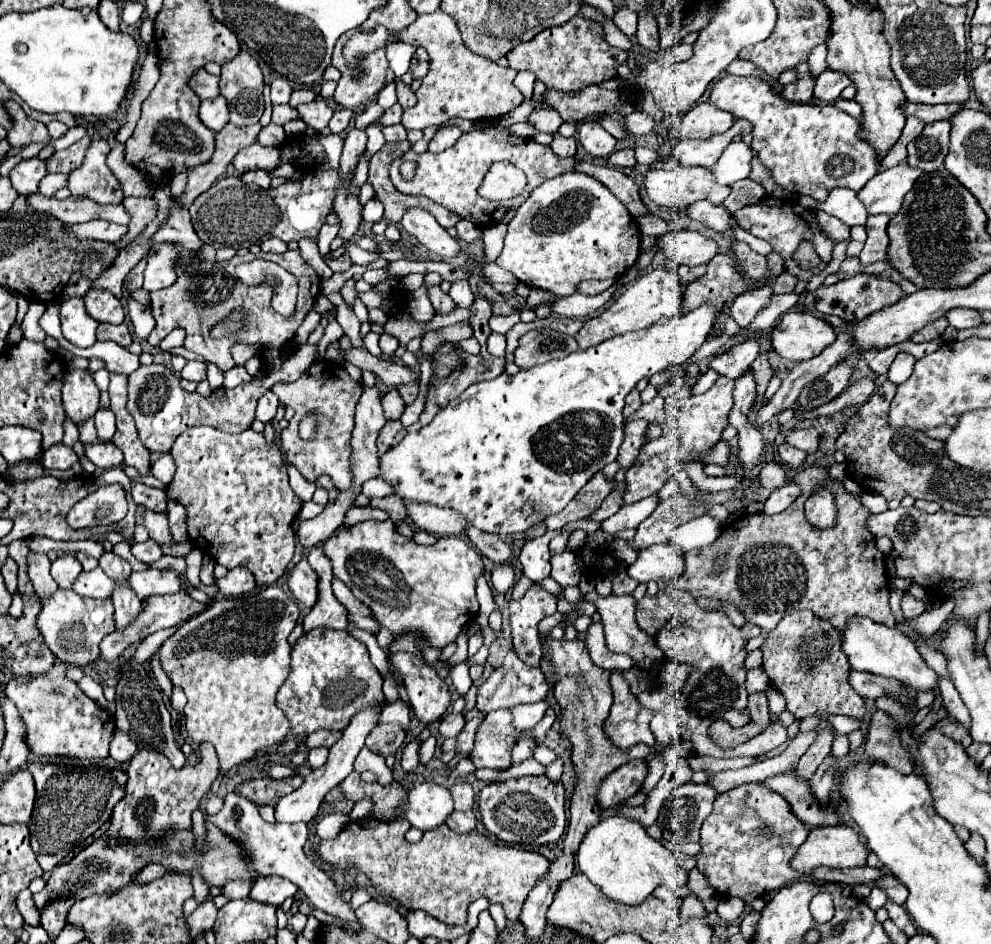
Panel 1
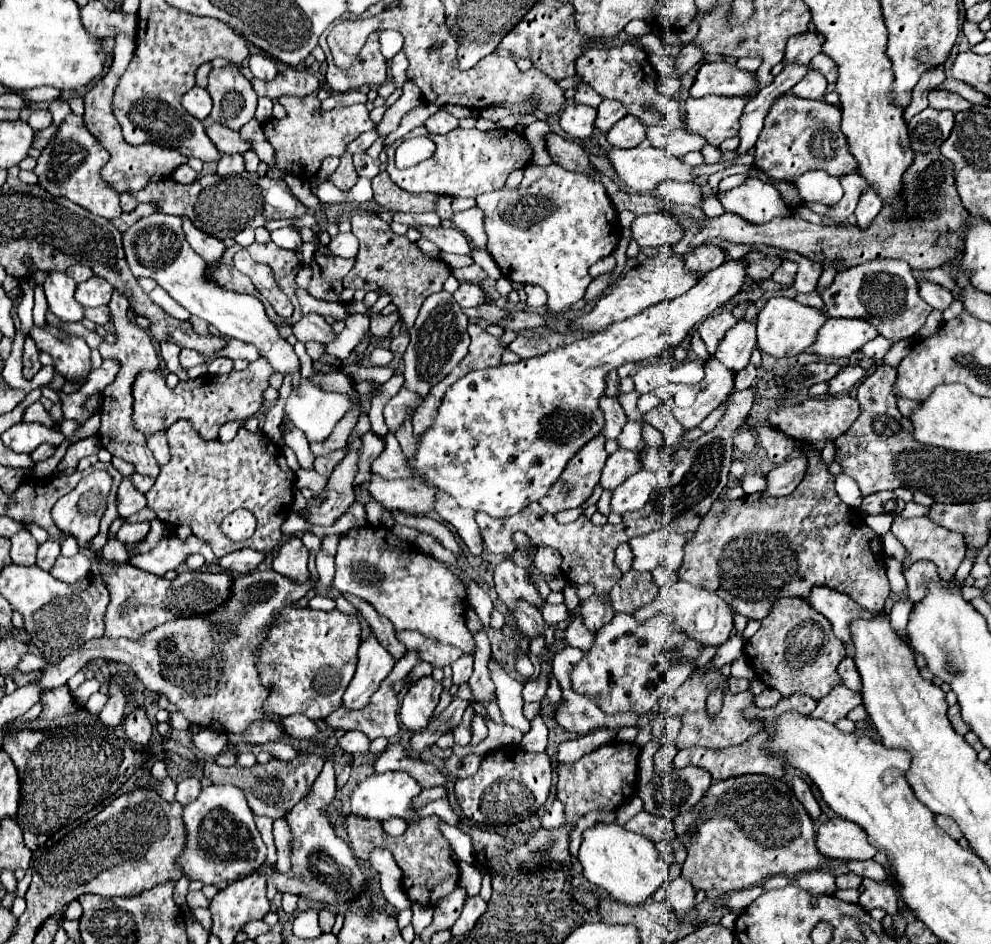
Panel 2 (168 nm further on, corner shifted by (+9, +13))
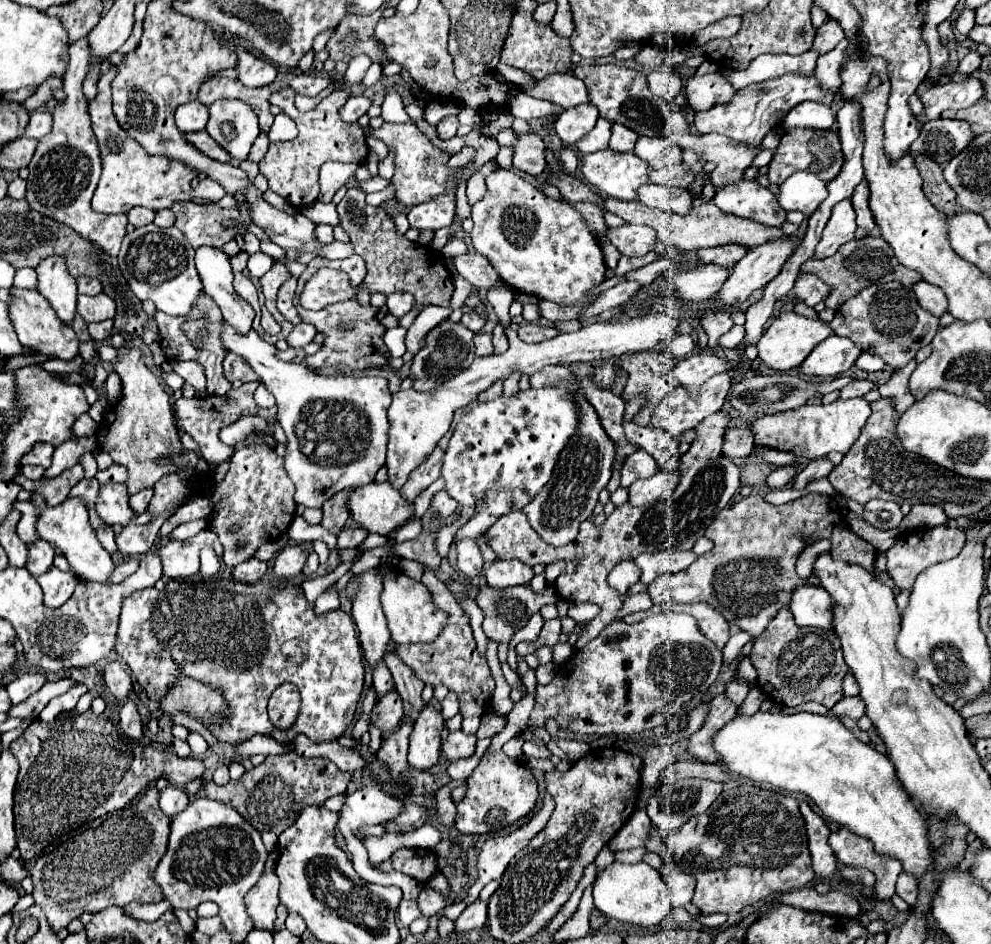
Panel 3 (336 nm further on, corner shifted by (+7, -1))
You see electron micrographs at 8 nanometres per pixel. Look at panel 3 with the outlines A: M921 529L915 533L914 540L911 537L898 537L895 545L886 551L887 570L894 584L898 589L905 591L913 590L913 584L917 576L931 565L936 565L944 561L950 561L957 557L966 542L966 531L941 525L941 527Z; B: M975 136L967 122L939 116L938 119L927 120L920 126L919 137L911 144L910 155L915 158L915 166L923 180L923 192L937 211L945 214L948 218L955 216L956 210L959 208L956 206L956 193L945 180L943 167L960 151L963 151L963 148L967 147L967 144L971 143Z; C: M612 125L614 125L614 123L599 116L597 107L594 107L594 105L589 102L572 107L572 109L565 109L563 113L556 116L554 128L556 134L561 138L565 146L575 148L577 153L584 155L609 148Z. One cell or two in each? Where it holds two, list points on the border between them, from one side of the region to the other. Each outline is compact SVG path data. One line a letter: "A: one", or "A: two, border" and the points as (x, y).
A: one
B: two, border (914, 157), (917, 154), (924, 154), (942, 167)
C: two, border (599, 116), (592, 129), (575, 147)

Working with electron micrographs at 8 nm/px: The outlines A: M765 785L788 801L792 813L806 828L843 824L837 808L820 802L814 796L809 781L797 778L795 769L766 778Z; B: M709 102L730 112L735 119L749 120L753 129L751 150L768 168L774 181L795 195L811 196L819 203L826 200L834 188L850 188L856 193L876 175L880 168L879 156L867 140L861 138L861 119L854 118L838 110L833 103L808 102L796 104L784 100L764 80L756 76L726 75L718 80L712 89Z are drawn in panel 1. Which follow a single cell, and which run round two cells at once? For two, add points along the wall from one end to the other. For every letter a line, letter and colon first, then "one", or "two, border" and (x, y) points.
A: one
B: one

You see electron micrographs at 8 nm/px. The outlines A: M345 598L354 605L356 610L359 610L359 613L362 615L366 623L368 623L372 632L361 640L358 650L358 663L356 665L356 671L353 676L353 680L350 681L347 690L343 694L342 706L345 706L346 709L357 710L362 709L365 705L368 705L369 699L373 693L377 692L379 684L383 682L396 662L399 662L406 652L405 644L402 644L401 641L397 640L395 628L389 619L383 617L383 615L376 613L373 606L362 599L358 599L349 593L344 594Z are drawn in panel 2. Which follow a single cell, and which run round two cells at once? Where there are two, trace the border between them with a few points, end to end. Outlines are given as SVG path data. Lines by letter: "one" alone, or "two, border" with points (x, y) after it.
A: two, border (373, 632), (378, 642), (396, 661)

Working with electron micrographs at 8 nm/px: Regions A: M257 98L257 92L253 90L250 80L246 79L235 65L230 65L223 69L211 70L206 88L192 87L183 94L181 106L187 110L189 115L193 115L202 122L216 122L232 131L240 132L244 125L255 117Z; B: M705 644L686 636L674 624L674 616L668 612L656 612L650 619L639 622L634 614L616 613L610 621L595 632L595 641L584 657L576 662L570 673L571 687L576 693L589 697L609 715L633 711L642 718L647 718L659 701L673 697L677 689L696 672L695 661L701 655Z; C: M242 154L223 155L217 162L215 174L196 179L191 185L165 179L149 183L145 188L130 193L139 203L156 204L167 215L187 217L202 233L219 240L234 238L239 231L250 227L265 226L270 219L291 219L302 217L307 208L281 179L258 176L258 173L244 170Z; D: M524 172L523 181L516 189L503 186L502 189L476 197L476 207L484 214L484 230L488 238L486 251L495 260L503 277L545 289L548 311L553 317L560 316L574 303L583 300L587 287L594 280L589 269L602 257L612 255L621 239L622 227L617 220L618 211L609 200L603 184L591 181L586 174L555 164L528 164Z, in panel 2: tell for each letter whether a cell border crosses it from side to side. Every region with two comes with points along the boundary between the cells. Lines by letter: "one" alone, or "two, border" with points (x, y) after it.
A: two, border (206, 88), (211, 98), (209, 120)
B: one
C: two, border (243, 169), (241, 172), (223, 176), (215, 174)
D: one

